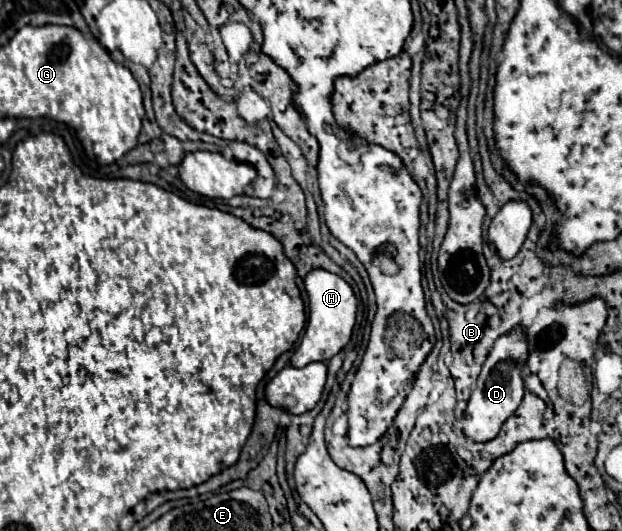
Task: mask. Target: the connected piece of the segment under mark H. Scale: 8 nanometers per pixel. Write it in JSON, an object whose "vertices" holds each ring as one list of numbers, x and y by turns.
{"vertices":[[312,269,304,277,304,287,308,293,308,323,300,345,296,347,290,363,294,367,304,367,314,361,328,361,350,341,352,327,356,323,356,297,352,287,338,275,326,269]]}

